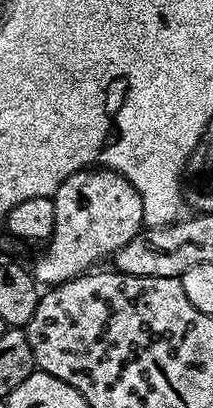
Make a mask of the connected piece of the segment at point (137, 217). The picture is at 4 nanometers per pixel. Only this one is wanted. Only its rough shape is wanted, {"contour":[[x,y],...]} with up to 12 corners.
{"contour":[[78,171],[54,194],[44,287],[111,258],[143,225],[125,177]]}

